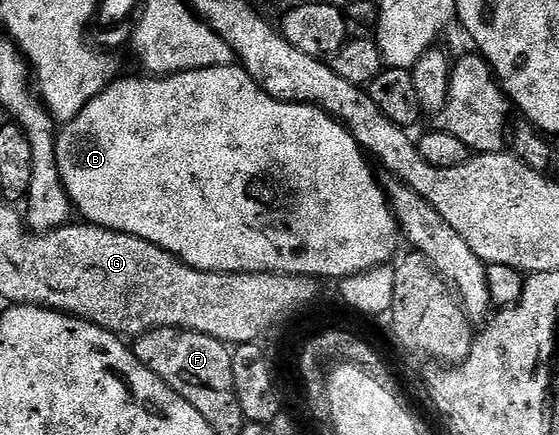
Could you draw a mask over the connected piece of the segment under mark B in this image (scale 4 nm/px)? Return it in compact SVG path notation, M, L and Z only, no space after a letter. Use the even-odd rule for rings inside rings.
M239 66L203 68L159 78L139 75L132 76L129 80L113 80L69 124L63 125L55 133L56 169L60 181L68 192L73 209L77 213L81 212L84 215L81 217L87 223L142 238L166 250L171 256L178 257L186 266L203 272L273 272L279 276L310 276L321 281L324 279L339 282L344 277L362 275L389 263L387 260L396 252L396 236L398 240L396 217L392 215L385 189L382 184L380 188L376 181L360 144L333 116L327 116L323 110L312 104L287 104L275 100L273 96L263 92L252 75Z

